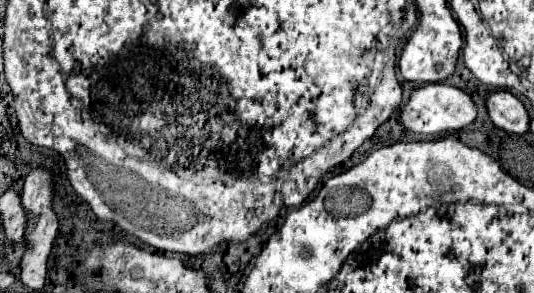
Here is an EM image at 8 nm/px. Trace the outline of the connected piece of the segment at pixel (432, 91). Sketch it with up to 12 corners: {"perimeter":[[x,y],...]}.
{"perimeter":[[423,84],[401,106],[409,132],[465,128],[477,108],[463,90]]}

